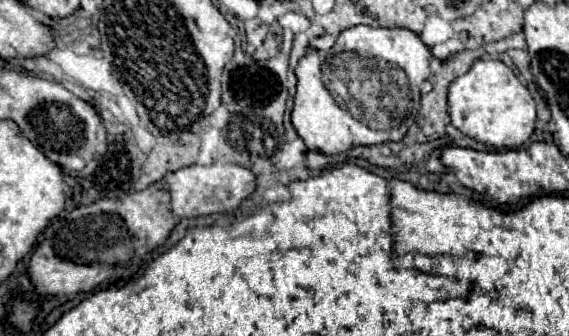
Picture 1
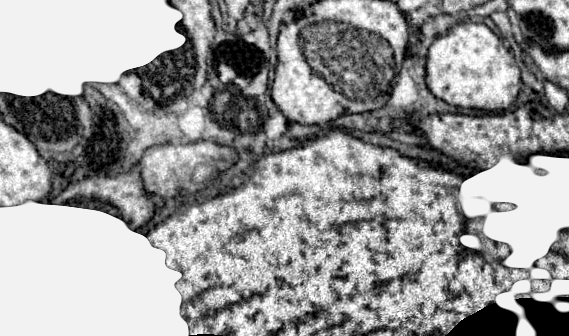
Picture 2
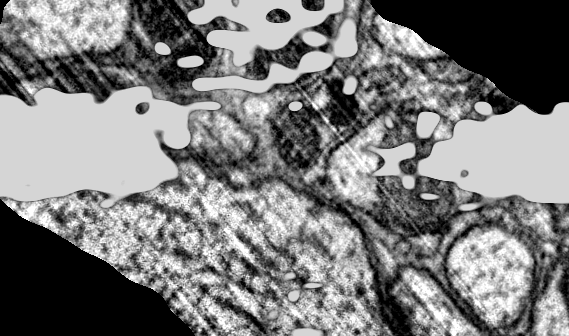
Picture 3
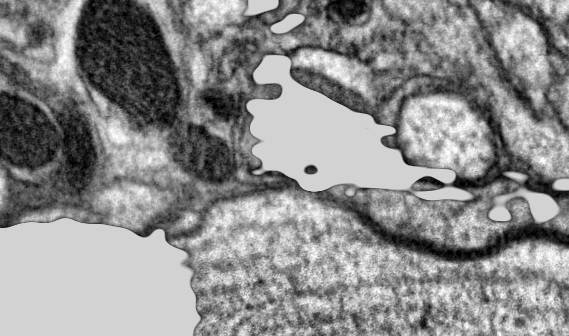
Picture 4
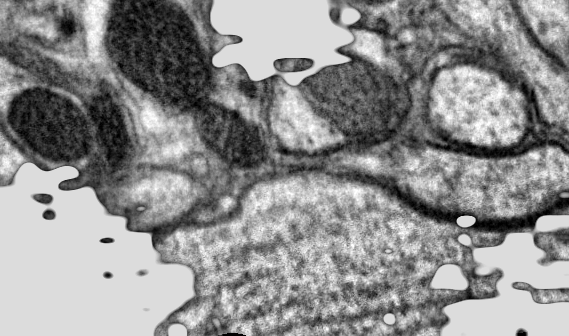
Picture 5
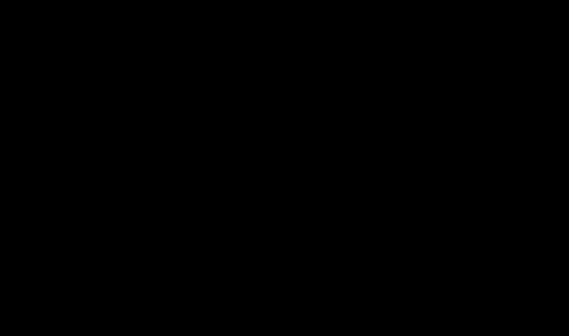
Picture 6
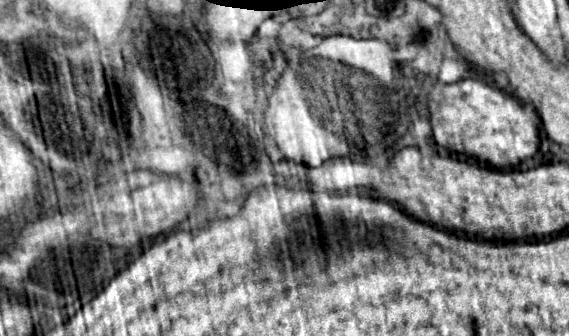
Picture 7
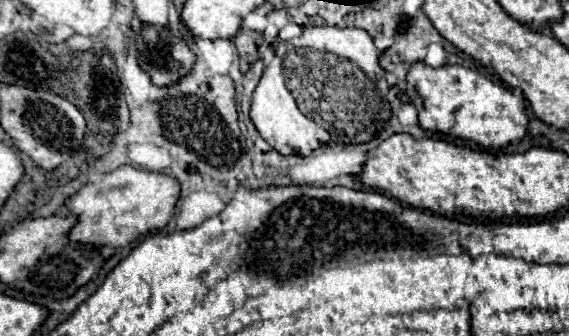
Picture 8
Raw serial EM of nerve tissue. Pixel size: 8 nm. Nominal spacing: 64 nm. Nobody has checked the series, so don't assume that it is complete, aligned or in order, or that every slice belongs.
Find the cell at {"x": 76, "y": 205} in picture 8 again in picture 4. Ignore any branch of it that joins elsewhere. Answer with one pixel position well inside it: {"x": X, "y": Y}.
{"x": 131, "y": 208}

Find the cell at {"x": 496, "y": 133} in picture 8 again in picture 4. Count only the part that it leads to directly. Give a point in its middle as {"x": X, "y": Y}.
{"x": 443, "y": 136}

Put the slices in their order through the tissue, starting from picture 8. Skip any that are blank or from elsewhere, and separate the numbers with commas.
8, 7, 5, 4, 3, 2, 1

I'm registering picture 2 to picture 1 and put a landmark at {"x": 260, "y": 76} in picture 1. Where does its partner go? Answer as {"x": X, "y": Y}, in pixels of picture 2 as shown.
{"x": 245, "y": 50}

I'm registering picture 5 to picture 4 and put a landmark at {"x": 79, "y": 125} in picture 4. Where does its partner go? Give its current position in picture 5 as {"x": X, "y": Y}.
{"x": 113, "y": 117}

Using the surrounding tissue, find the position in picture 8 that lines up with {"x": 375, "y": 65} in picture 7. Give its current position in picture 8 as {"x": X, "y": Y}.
{"x": 362, "y": 53}

